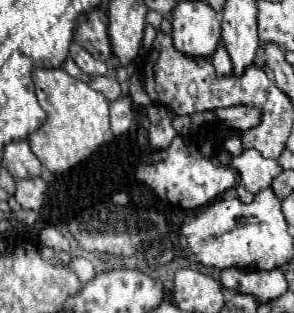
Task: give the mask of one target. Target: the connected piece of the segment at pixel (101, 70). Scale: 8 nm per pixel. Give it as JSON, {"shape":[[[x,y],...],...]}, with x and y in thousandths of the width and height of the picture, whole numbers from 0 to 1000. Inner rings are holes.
{"shape":[[[241,141],[241,166],[235,179],[255,192],[255,204],[289,230],[289,236],[310,236],[310,243],[350,243],[364,236],[364,211],[357,198],[337,198],[323,192],[296,160],[282,160],[269,141]]]}

